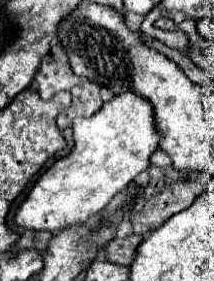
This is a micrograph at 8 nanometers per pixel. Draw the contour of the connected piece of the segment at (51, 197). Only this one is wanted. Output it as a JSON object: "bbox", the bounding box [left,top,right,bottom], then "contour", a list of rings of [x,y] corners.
{"bbox":[16,91,164,231],"contour":[[[126,91],[120,95],[114,95],[110,101],[104,103],[104,107],[88,117],[88,119],[76,119],[74,121],[74,149],[68,157],[62,157],[56,161],[32,187],[24,203],[16,211],[16,223],[28,229],[36,231],[60,231],[70,225],[80,225],[90,221],[92,217],[98,217],[102,209],[118,195],[122,193],[128,183],[132,183],[142,171],[146,171],[152,163],[150,157],[160,147],[160,139],[164,135],[156,127],[156,119],[152,113],[152,103],[144,97],[140,97],[136,91]]]}

